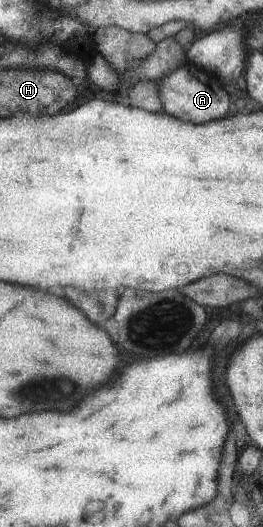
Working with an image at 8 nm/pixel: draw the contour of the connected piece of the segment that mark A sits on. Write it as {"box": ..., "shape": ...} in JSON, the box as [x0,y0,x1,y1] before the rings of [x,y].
{"box":[158,61,231,124],"shape":[[[187,61],[184,66],[175,69],[169,75],[162,77],[158,81],[160,84],[160,94],[164,103],[164,111],[177,119],[186,122],[204,124],[221,119],[229,113],[231,97],[225,91],[225,86],[216,74],[202,75],[201,69]]]}

